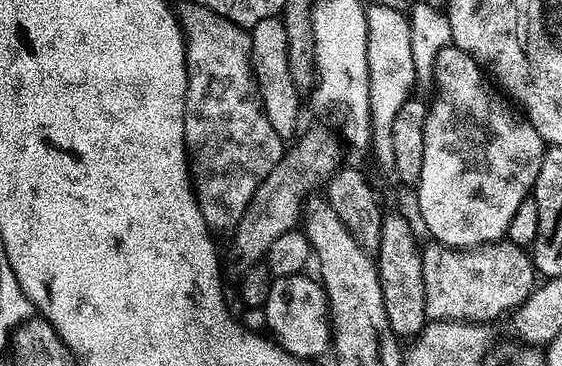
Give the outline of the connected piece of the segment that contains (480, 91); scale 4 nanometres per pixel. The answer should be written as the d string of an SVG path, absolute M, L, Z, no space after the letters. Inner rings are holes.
M451 43L445 44L444 48L438 51L436 61L433 63L430 72L430 77L436 80L436 98L430 101L428 105L428 117L424 121L424 158L422 159L420 184L415 190L416 202L420 204L425 230L429 234L432 232L436 236L433 238L454 247L485 245L493 241L499 241L507 234L510 227L510 219L514 219L514 211L518 211L518 203L525 201L533 192L536 176L542 167L542 159L546 152L546 142L542 140L535 127L528 122L528 118L513 108L509 98L495 84L490 83L486 73L486 78L484 78L483 72L485 73L485 70L482 68L480 62L475 61L469 53L456 48Z

